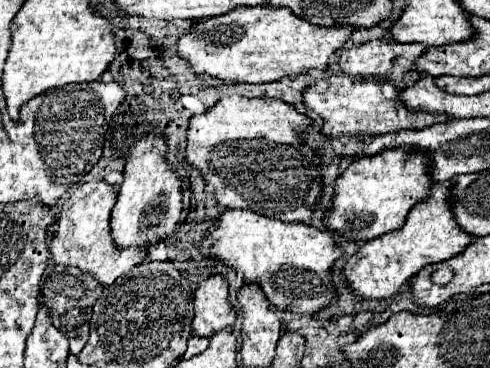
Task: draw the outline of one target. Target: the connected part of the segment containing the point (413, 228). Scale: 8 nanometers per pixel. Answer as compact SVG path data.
M450 181L444 183L432 183L432 191L428 199L416 203L402 229L390 231L378 239L372 239L372 243L362 245L344 265L342 275L346 279L346 285L358 299L388 299L412 277L416 271L420 271L428 263L438 263L442 259L450 259L464 251L464 247L472 241L468 233L464 233L448 207L448 187Z

